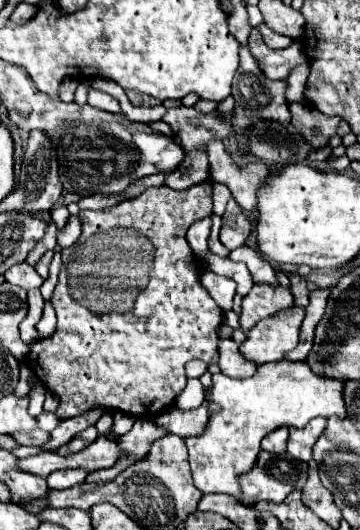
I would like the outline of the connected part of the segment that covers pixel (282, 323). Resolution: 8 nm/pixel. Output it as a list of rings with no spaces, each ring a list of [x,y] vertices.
[[[290,306],[260,320],[252,330],[246,332],[246,340],[240,342],[242,356],[256,366],[284,360],[284,354],[294,350],[298,342],[302,318],[304,310]]]

